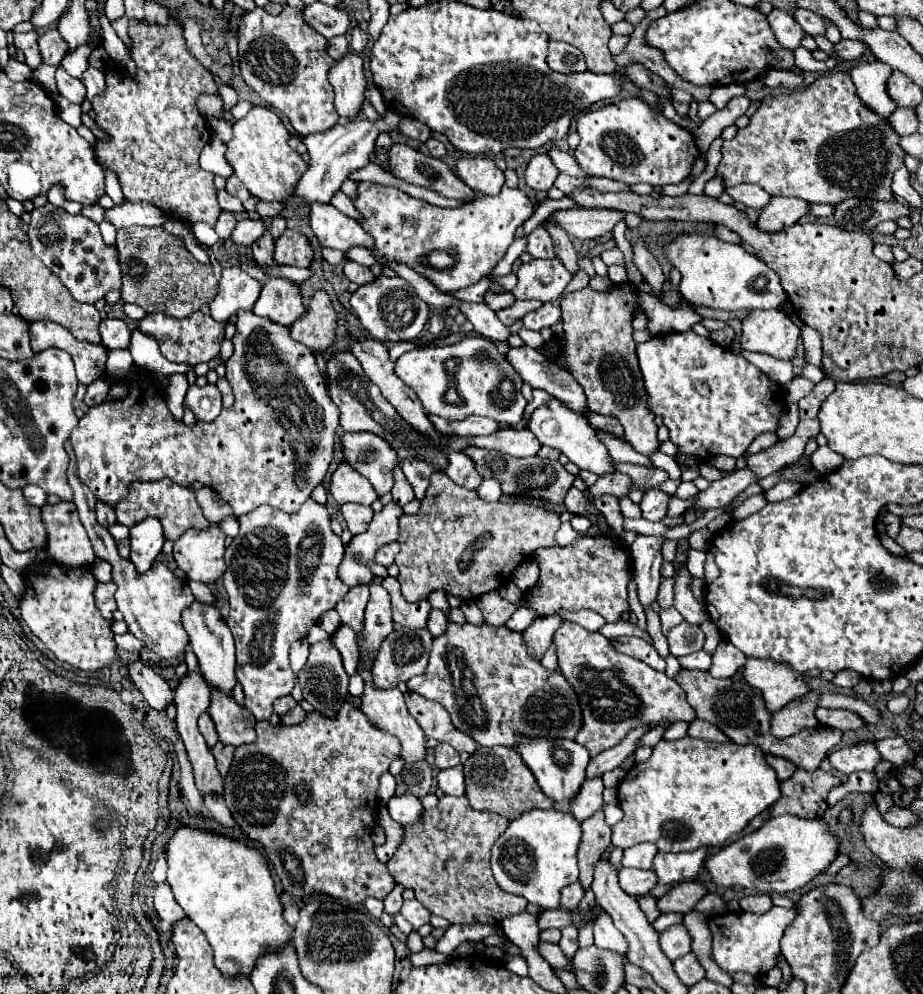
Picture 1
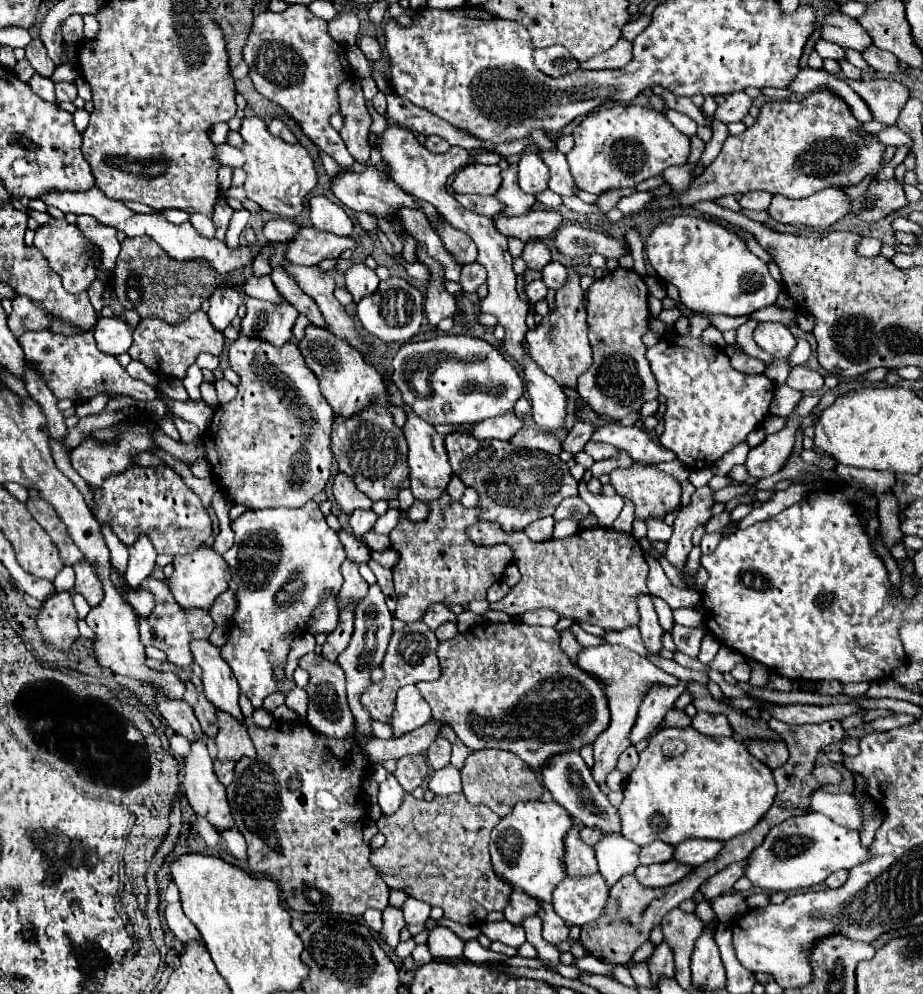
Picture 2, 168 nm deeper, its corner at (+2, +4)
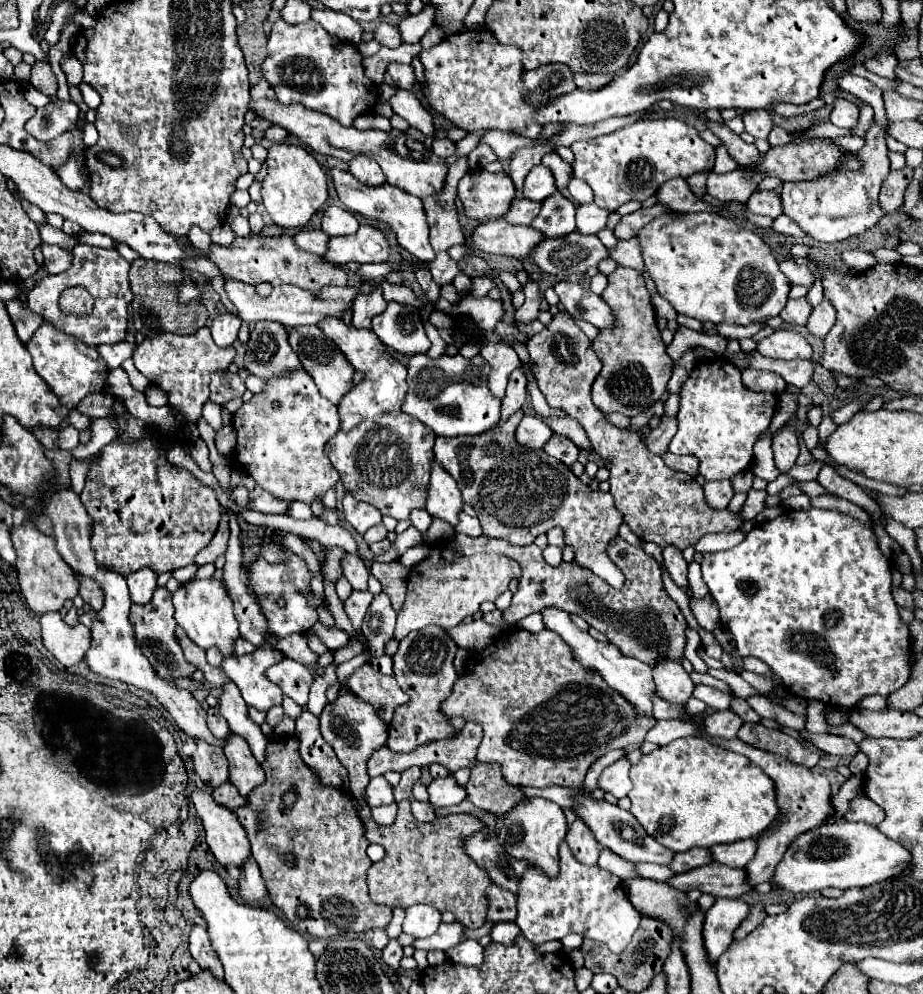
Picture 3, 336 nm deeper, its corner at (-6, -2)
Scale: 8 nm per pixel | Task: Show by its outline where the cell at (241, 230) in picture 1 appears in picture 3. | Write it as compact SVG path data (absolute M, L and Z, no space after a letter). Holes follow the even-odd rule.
M300 231L300 233L294 235L294 241L304 251L310 251L310 253L316 253L316 255L324 255L326 249L328 249L330 235L326 235L324 231Z

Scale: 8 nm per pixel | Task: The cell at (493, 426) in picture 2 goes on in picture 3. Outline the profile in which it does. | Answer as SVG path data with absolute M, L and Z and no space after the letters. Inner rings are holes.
M524 415L524 419L520 421L520 425L516 429L518 443L522 443L530 449L542 449L552 435L554 435L552 429L548 425L544 425L544 421L536 415Z

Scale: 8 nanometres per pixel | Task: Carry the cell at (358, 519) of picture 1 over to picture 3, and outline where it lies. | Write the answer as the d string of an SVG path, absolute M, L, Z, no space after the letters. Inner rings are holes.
M380 523L380 525L376 525L374 529L368 529L368 531L364 533L364 541L366 541L368 545L372 545L372 543L376 543L376 541L386 539L386 535L388 535L388 531L386 531L386 527Z

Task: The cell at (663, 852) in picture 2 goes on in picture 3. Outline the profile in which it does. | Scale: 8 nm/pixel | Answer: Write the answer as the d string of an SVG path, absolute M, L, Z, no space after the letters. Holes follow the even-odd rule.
M690 849L686 853L676 853L674 861L670 863L670 869L676 873L684 873L702 865L712 863L712 853L710 849Z

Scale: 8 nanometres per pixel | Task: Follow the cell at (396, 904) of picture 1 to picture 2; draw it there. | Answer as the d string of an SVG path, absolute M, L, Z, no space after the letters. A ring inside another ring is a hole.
M388 905L384 911L384 917L382 917L382 921L384 921L384 927L382 927L382 937L384 937L384 941L394 949L396 945L398 945L398 935L400 935L400 929L406 925L404 923L404 919L402 919L402 909L400 907L392 907L392 905Z

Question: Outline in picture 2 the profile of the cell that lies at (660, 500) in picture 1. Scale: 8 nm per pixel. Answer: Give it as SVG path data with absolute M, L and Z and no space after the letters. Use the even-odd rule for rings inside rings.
M646 519L646 527L648 527L648 539L662 539L668 541L672 535L672 527L668 527L664 523L664 519Z

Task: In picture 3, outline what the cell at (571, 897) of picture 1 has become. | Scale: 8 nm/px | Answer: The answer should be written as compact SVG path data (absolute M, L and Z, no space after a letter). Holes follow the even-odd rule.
M584 821L572 823L572 827L566 835L566 843L570 845L570 849L574 849L574 855L584 865L594 865L598 861L600 845L598 845L598 841L594 841L594 835L590 833L590 829Z

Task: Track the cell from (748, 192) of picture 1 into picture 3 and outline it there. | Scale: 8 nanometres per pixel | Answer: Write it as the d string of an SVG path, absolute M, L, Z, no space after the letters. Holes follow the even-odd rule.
M756 191L756 193L752 193L752 197L748 199L746 205L752 213L768 215L772 219L776 219L782 213L780 195L776 191Z

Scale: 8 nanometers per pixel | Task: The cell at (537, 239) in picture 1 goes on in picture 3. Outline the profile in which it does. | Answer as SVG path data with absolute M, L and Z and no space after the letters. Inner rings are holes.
M528 281L524 285L524 295L526 295L526 301L524 305L516 311L516 321L520 323L532 323L538 319L538 313L540 313L540 291L538 291L538 285L534 281Z

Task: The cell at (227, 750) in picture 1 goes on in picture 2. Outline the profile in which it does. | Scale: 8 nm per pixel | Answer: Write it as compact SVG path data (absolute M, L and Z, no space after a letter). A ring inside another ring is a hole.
M214 759L214 771L222 785L230 785L230 779L234 779L234 763L232 761Z

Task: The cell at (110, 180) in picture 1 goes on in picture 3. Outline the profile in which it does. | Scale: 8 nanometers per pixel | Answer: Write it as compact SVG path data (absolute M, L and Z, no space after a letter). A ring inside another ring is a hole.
M194 227L192 231L190 231L190 241L192 241L192 245L198 249L198 251L202 251L202 253L208 253L208 249L214 245L212 243L212 239L210 239L210 235L208 233L204 233L202 229L198 229L198 227Z

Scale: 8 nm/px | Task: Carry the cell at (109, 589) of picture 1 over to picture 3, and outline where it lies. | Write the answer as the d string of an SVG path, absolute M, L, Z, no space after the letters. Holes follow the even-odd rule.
M78 575L78 581L80 581L80 597L94 609L102 609L104 605L104 593L102 593L102 587L98 585L98 581L90 579L90 577L84 577L84 575Z

